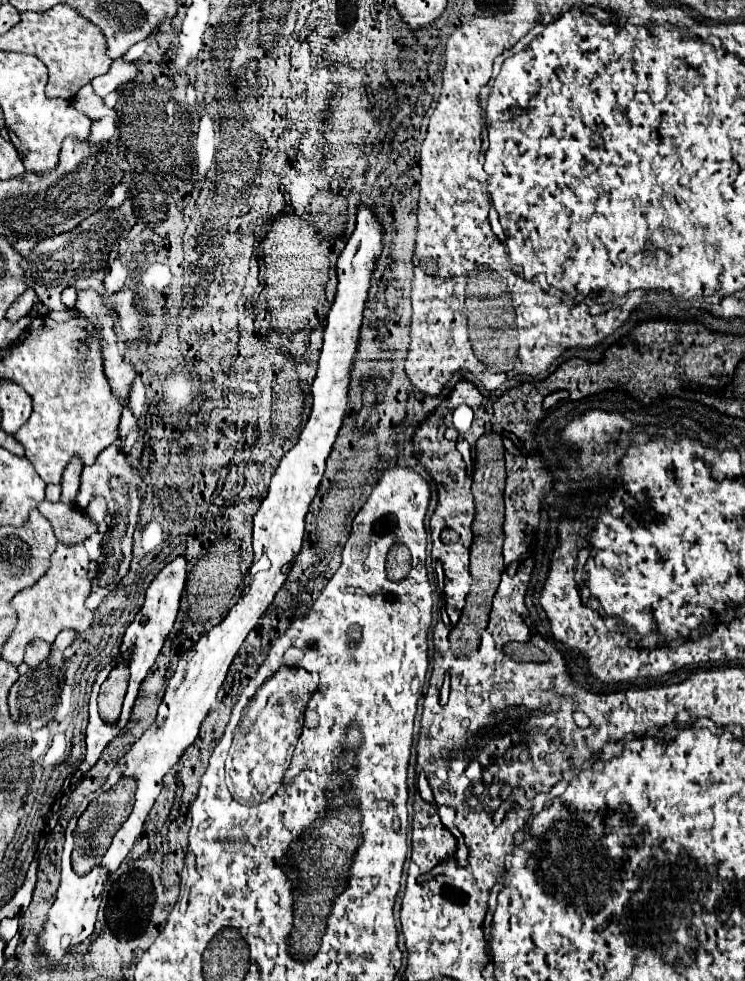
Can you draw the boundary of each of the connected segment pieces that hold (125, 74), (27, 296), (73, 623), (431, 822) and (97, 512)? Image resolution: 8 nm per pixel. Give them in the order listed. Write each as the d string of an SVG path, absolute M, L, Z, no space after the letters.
M118 58L118 60L112 62L112 66L110 66L110 70L106 74L96 76L92 80L92 88L94 88L94 92L98 96L106 96L106 94L118 90L122 84L134 80L136 74L138 74L138 68L136 68L134 62Z
M28 288L28 290L26 290L22 296L18 296L18 298L14 300L14 304L8 308L6 318L8 318L8 320L18 320L18 318L26 316L26 314L30 312L30 308L32 308L34 302L36 302L36 294L34 294L32 288Z
M58 542L54 554L50 556L50 568L46 570L46 574L34 586L18 592L12 600L12 606L18 612L18 626L4 646L4 652L2 652L4 660L10 660L12 664L18 666L22 664L24 650L32 640L42 638L52 644L62 630L72 628L78 634L82 634L92 624L94 612L88 610L84 604L92 586L88 578L88 564L90 564L90 558L84 544L68 546Z
M417 792L414 797L414 816L411 827L412 853L408 866L408 880L430 876L430 870L456 854L456 838L442 826L436 810L424 804Z
M94 498L90 504L88 504L88 514L90 514L90 518L92 520L96 520L96 522L102 522L104 520L104 516L106 516L106 500L104 498Z

